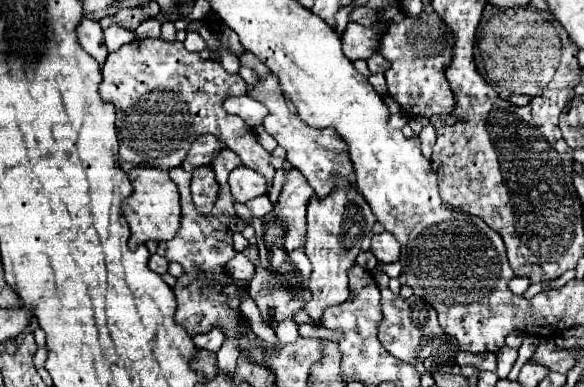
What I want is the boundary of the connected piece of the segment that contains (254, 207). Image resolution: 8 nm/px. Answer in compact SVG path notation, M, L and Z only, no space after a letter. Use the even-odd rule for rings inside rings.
M266 195L256 197L254 201L246 203L246 207L250 209L252 217L262 217L262 215L266 215L266 213L270 213L270 211L272 211L272 203L270 203L270 199L268 199Z

